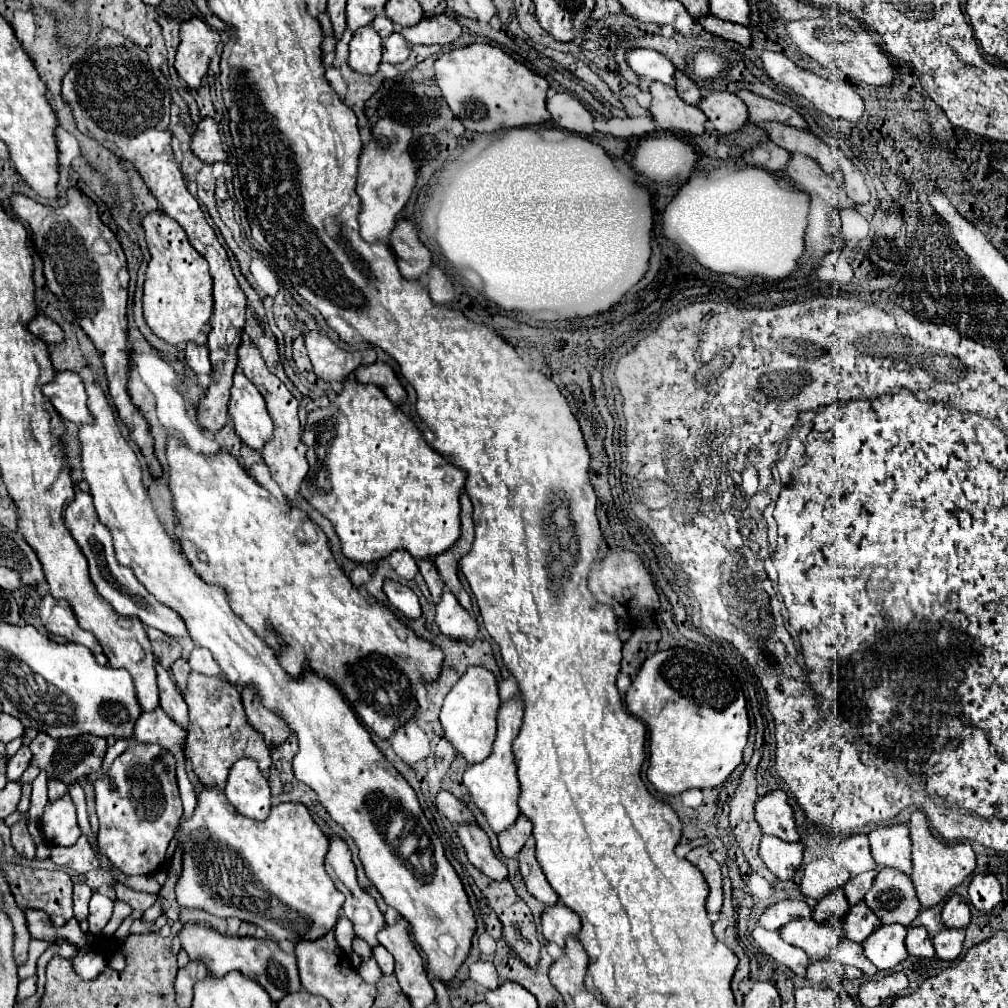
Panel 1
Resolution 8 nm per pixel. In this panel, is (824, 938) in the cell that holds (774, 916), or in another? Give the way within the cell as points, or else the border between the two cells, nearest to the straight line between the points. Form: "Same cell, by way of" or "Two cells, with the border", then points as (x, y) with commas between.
Two cells, with the border (779, 932), (782, 928), (784, 928), (785, 925), (788, 925), (791, 921), (812, 918)

